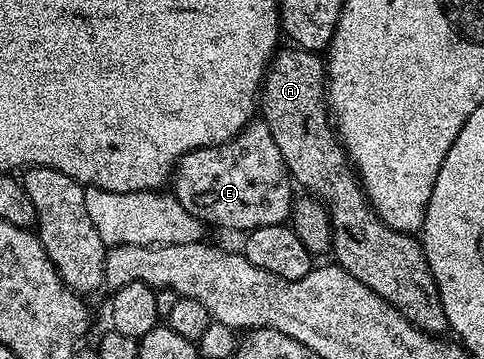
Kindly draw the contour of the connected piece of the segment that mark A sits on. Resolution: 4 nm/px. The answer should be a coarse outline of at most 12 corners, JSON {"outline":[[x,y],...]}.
{"outline":[[278,49],[259,114],[329,214],[336,265],[423,333],[449,321],[425,249],[375,213],[326,102]]}

